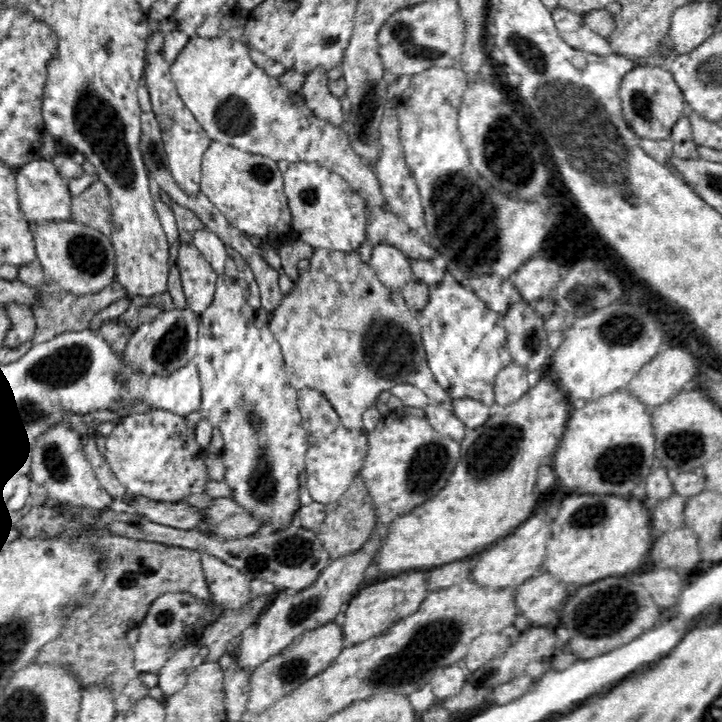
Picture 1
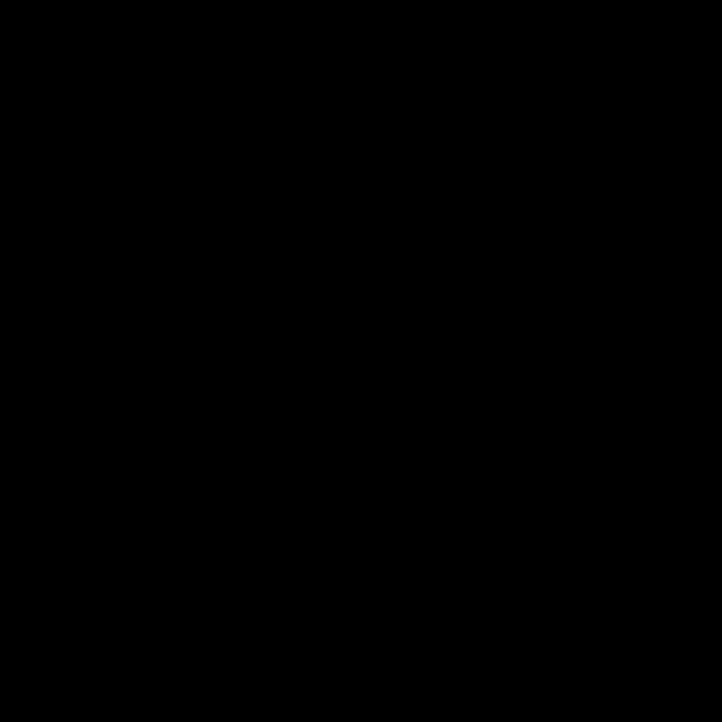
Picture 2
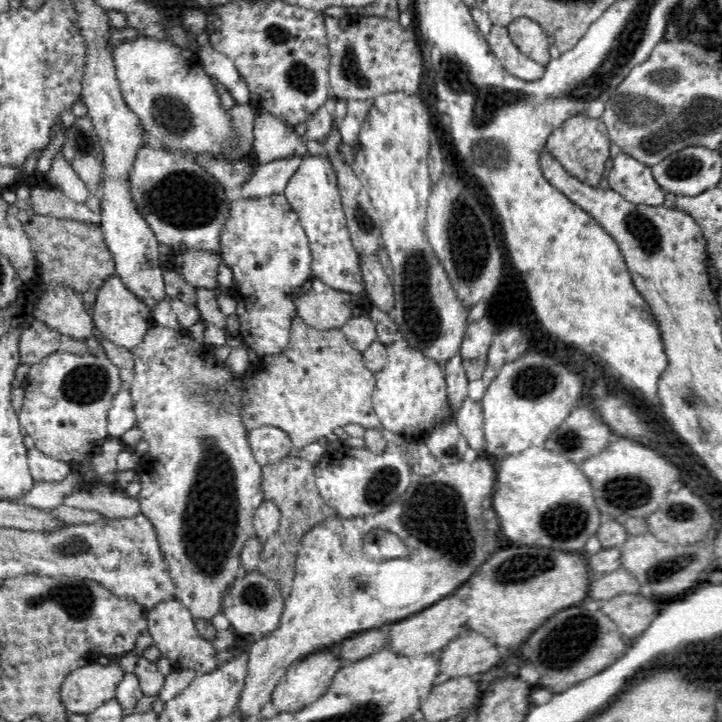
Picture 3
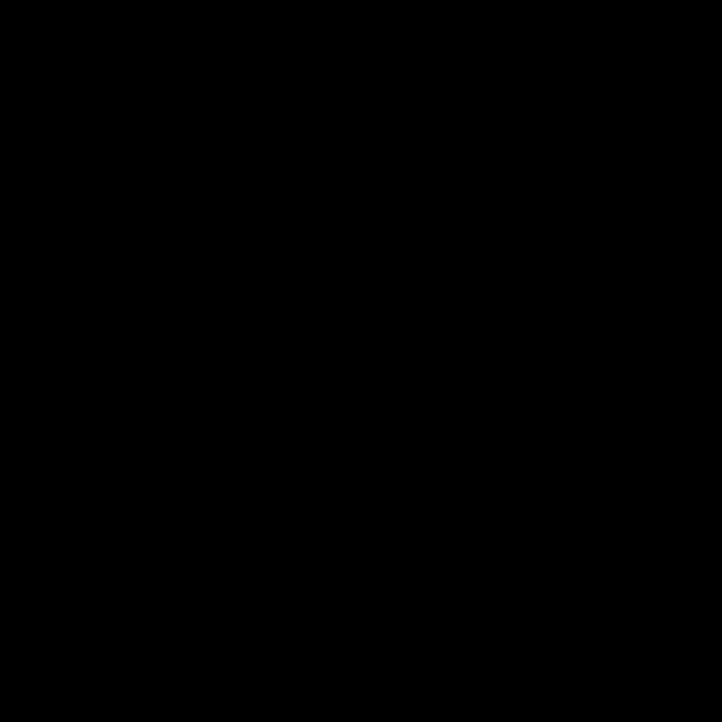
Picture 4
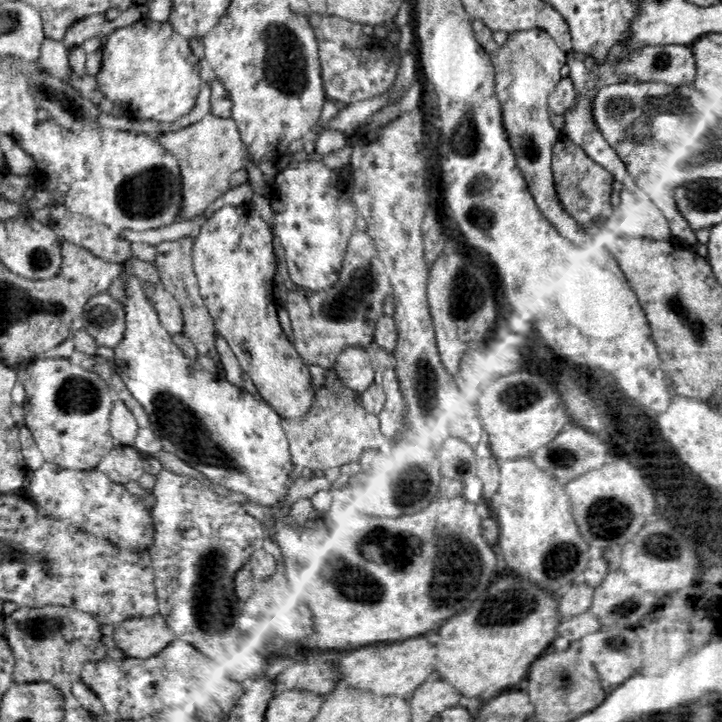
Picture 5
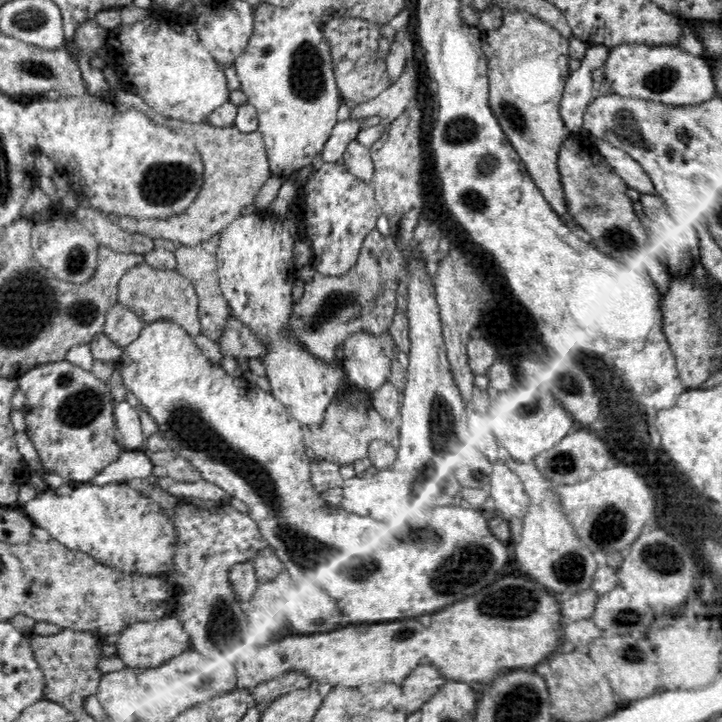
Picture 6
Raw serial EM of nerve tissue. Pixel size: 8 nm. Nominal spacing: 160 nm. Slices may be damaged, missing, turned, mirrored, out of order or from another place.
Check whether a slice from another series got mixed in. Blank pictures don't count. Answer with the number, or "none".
none

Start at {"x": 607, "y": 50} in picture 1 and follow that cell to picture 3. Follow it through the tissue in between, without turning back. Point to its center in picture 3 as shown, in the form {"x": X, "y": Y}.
{"x": 516, "y": 63}

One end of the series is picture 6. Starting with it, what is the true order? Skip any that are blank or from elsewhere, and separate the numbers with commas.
6, 5, 3, 1

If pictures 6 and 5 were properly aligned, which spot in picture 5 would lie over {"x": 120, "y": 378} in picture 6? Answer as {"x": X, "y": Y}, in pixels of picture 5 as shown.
{"x": 101, "y": 369}

